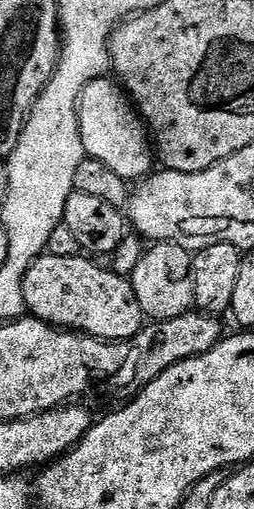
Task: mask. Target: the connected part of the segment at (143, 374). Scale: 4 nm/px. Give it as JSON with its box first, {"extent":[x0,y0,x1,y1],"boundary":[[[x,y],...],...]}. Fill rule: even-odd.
{"extent":[103,311,223,403],"boundary":[[[190,311],[177,318],[154,320],[146,324],[133,338],[129,358],[123,362],[123,367],[119,367],[119,371],[115,371],[113,377],[104,382],[103,389],[106,389],[117,403],[128,402],[144,391],[155,378],[163,375],[167,367],[175,367],[175,363],[203,355],[217,346],[223,337],[221,325],[217,321],[220,320],[208,313]]]}

